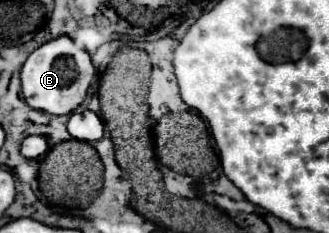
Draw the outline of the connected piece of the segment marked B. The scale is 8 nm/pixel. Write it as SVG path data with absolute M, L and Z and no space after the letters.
M59 36L35 52L29 54L27 62L21 70L21 84L23 84L23 98L25 102L45 114L63 116L73 114L87 96L87 90L95 78L95 68L91 58L85 50L77 48L69 36Z

